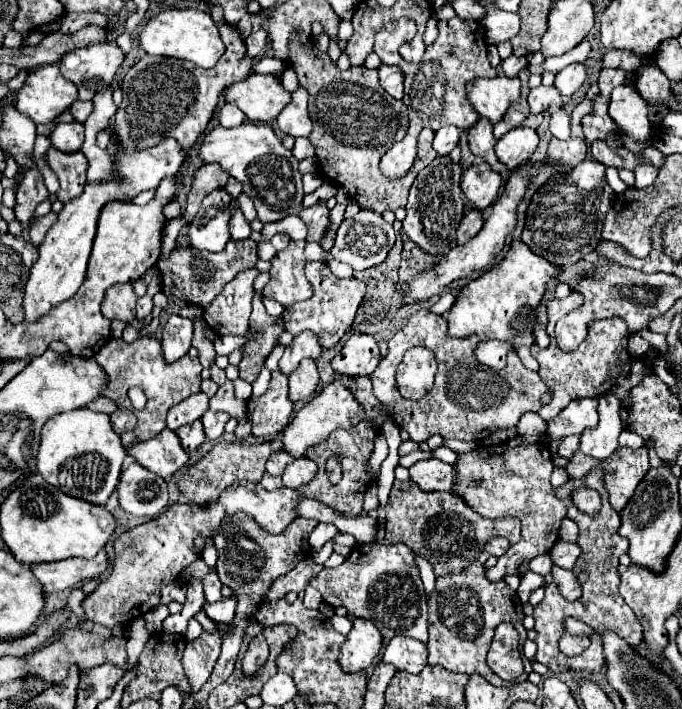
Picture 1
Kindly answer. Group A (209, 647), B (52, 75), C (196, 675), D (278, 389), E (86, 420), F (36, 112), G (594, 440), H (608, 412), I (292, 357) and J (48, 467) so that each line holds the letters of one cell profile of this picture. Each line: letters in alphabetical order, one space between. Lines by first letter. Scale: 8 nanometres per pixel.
A C
B F
D
E J
G H
I

